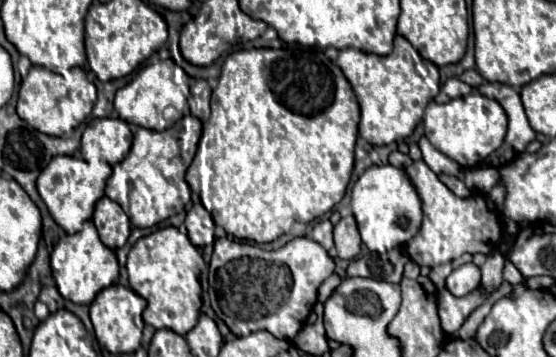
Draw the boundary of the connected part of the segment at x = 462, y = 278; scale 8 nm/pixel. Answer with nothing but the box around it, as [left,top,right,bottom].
[446,263,480,295]

